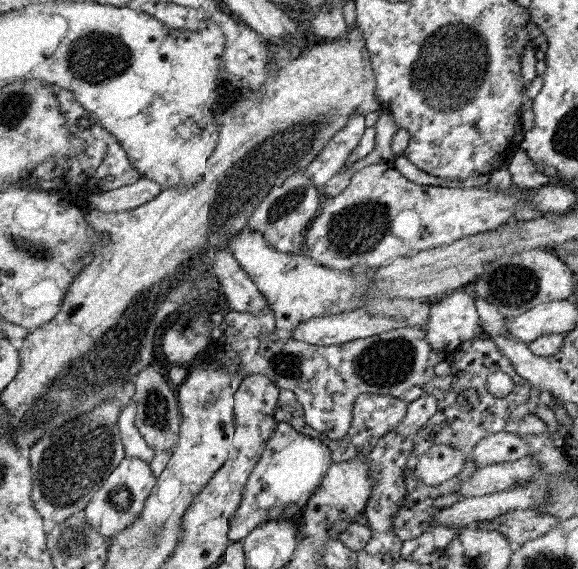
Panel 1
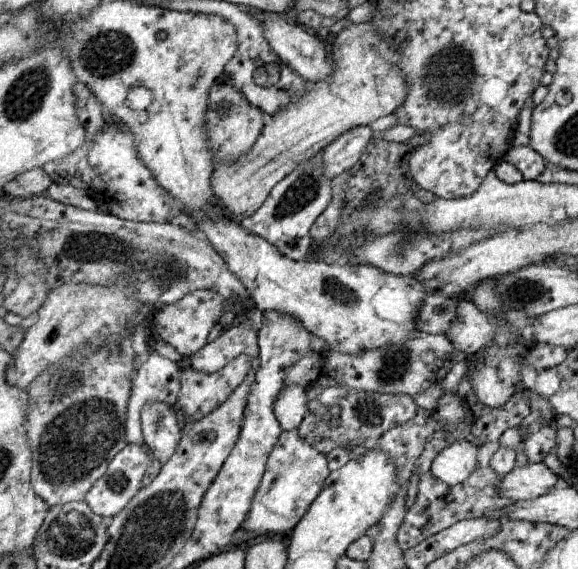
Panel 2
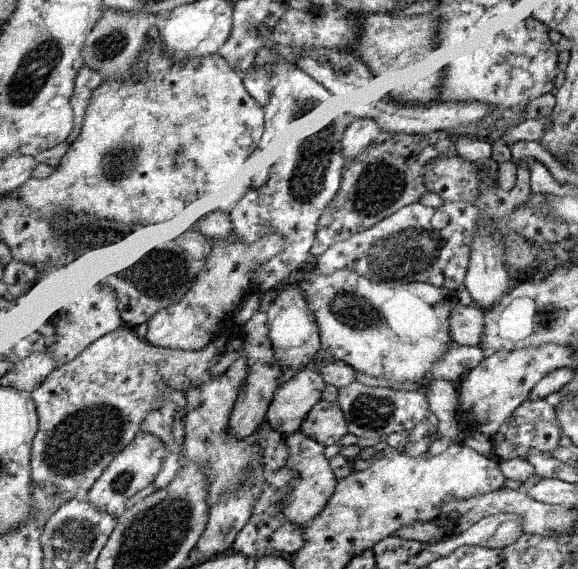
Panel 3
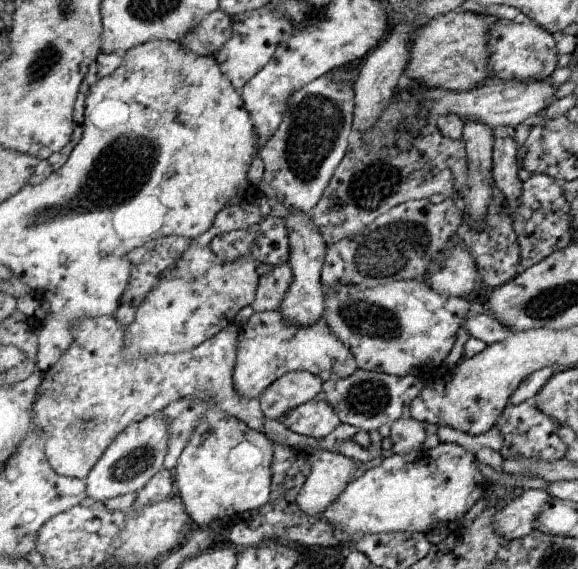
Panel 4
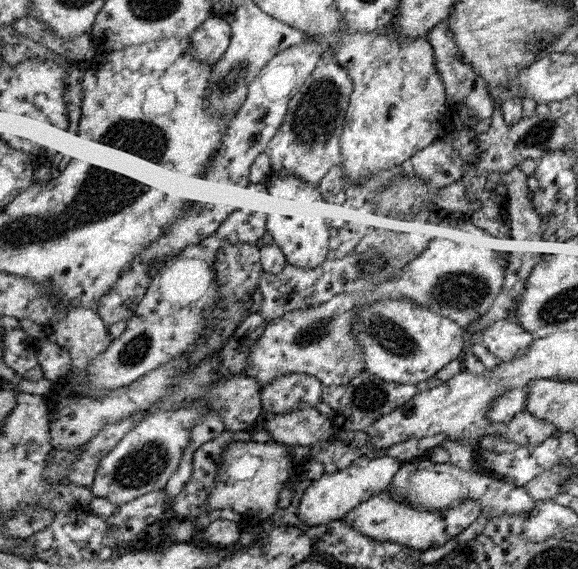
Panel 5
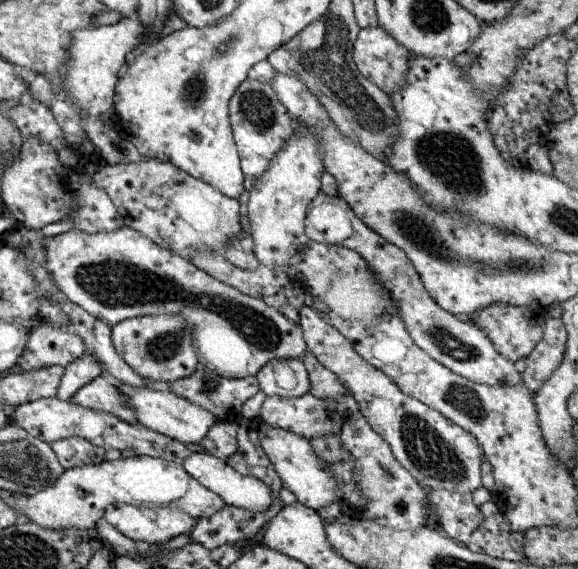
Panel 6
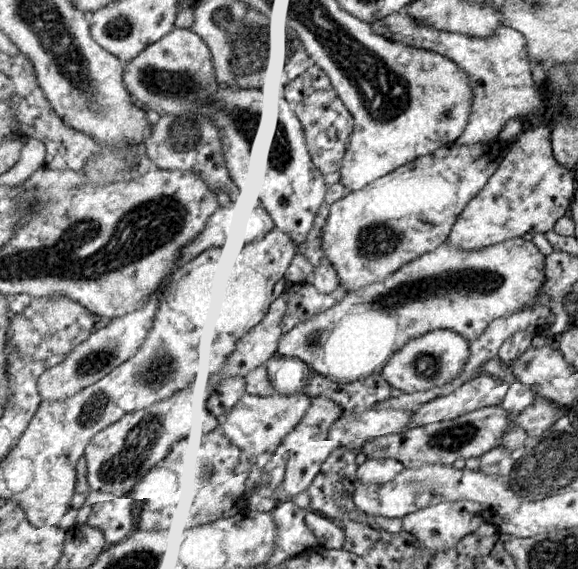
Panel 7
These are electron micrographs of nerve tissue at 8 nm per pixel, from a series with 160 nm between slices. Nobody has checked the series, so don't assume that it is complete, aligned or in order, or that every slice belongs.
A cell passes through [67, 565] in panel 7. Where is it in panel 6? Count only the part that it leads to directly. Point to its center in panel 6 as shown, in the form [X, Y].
[493, 538]

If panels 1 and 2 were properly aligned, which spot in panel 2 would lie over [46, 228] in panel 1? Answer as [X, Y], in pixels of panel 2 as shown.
[46, 221]

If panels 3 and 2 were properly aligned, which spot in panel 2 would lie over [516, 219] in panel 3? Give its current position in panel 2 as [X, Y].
[512, 212]

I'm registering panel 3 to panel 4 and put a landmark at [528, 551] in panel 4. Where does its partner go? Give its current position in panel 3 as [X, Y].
[531, 556]

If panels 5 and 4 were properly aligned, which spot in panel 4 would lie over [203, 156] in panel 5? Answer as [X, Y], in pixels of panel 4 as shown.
[201, 165]

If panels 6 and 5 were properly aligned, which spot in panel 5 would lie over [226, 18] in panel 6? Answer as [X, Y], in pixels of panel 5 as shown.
[354, 5]

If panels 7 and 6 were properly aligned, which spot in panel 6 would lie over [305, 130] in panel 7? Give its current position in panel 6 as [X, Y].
[270, 127]

